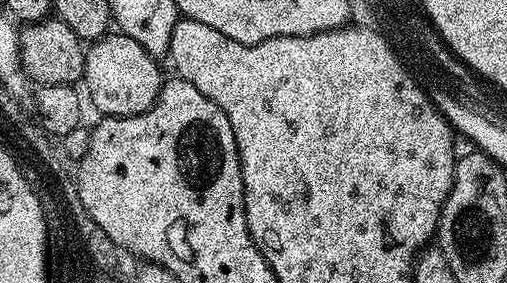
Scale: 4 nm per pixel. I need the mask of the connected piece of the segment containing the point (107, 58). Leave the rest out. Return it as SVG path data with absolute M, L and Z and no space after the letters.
M108 32L86 47L81 82L87 85L87 94L100 115L128 118L145 112L157 100L165 81L159 65L152 54L137 44L137 40L129 40L129 36L118 32Z

